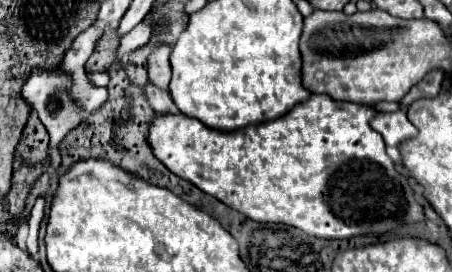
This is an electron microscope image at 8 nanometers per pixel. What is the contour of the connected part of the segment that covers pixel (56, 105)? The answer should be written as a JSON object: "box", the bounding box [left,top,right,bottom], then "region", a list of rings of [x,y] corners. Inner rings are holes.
{"box":[22,66,82,160],"region":[[[60,66],[50,68],[50,72],[48,72],[48,68],[46,70],[34,70],[30,74],[30,78],[28,78],[28,84],[22,90],[22,98],[38,112],[42,124],[46,126],[46,130],[50,134],[50,154],[56,160],[60,156],[58,144],[64,140],[68,130],[76,128],[82,122],[82,116],[80,116],[82,108],[70,98],[70,94],[68,94],[68,80],[62,76]]]}

